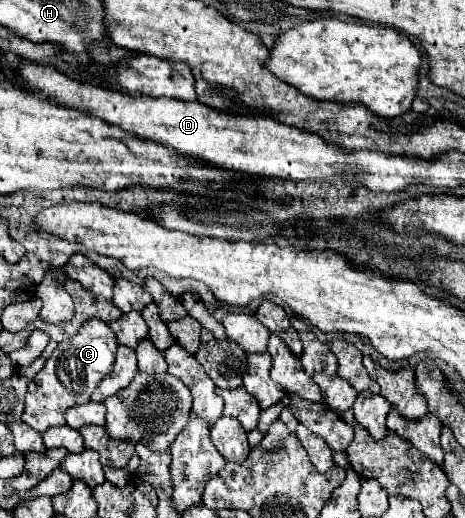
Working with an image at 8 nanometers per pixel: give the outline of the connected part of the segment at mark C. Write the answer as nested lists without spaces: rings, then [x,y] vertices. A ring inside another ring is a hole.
[[[97,320],[81,326],[71,340],[61,342],[47,358],[43,370],[29,382],[25,412],[21,416],[23,422],[39,434],[51,426],[65,424],[65,412],[77,404],[87,404],[95,386],[109,374],[109,370],[113,370],[117,346],[117,338],[113,330],[109,330],[109,324]]]

